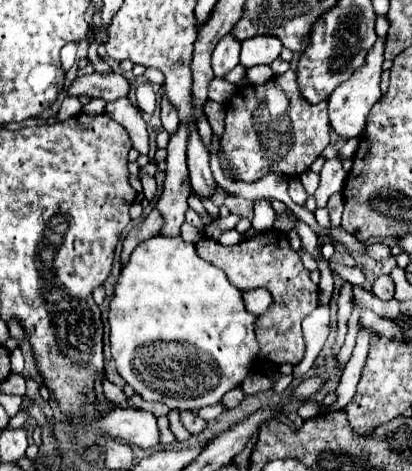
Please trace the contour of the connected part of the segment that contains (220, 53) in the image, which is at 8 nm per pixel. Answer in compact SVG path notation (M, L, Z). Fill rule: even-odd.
M232 33L224 35L212 53L214 75L224 77L224 73L228 73L238 65L238 57L240 57L240 41Z

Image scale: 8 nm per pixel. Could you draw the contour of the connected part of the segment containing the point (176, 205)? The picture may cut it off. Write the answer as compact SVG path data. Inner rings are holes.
M180 123L176 133L170 135L168 143L168 157L166 157L166 179L162 195L156 203L164 217L162 235L176 237L180 235L180 227L184 223L184 213L188 209L188 195L190 195L190 179L188 179L188 165L186 165L186 145L188 145L190 129L188 125Z

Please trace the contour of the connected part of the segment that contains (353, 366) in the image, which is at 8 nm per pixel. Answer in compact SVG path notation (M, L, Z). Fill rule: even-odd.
M362 329L358 339L356 339L356 347L354 347L354 353L342 373L342 379L336 387L336 401L332 405L332 409L344 409L350 399L354 397L356 393L356 385L358 385L358 379L360 379L360 373L362 373L362 367L364 367L364 361L366 361L366 355L368 355L368 343L370 343L370 333L372 329Z

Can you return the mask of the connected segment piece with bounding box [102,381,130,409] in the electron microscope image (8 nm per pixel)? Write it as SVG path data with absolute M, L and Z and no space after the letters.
M104 381L102 383L102 387L104 387L104 395L106 395L106 399L108 401L112 401L118 409L128 409L130 405L128 405L128 399L126 399L126 395L124 395L124 391L120 389L120 387L116 387L114 383L110 383L110 381Z

